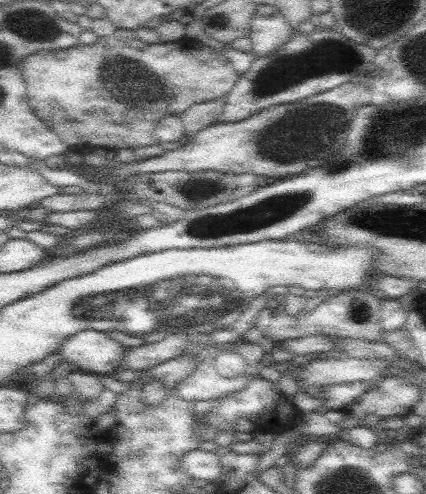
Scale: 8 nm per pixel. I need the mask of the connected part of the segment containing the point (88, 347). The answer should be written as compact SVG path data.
M85 330L66 339L62 345L58 347L58 351L55 354L59 353L62 358L64 358L64 361L76 363L79 369L85 372L114 377L116 372L120 369L125 369L125 367L122 367L122 361L128 349L130 349L130 347L113 339L107 332Z

